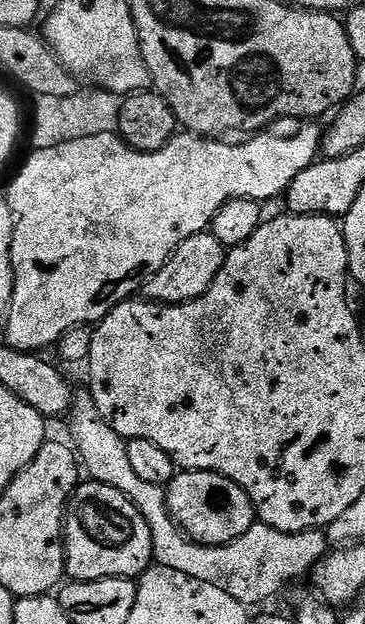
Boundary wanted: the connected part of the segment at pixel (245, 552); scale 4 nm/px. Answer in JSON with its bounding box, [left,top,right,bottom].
[69,392,328,608]

